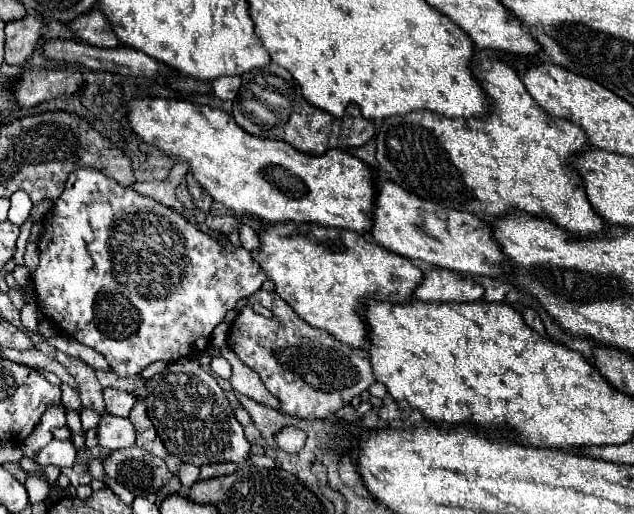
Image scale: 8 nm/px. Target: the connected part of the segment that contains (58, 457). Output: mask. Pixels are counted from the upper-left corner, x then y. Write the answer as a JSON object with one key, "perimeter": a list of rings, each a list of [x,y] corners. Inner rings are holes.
{"perimeter":[[[53,438],[43,450],[39,450],[35,462],[41,466],[53,464],[57,468],[69,468],[75,464],[75,454],[77,454],[77,450],[71,440]]]}

